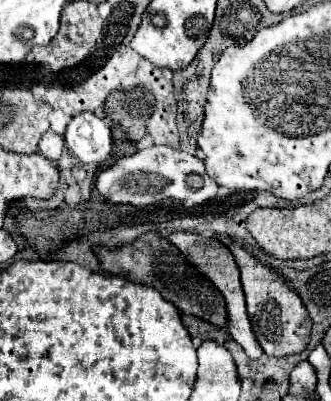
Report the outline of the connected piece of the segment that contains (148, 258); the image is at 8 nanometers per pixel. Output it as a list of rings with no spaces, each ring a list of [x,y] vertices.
[[[145,233],[141,235],[133,245],[125,245],[119,251],[97,251],[99,261],[107,273],[119,275],[127,281],[147,285],[157,289],[169,303],[173,303],[181,313],[195,315],[219,329],[227,329],[227,305],[223,295],[217,291],[217,287],[201,275],[189,261],[187,257],[165,237],[159,233]]]

